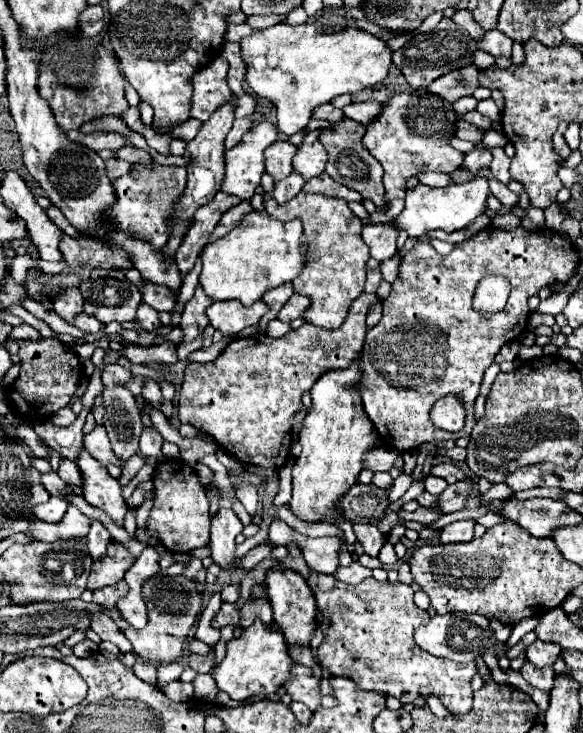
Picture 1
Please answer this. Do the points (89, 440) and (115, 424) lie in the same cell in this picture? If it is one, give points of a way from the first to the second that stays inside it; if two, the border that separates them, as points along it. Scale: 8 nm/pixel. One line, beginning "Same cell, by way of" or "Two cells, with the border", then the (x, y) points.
Two cells, with the border (104, 424), (105, 430), (107, 431), (109, 440), (112, 444), (112, 449), (114, 450), (116, 457), (121, 461), (120, 465)

